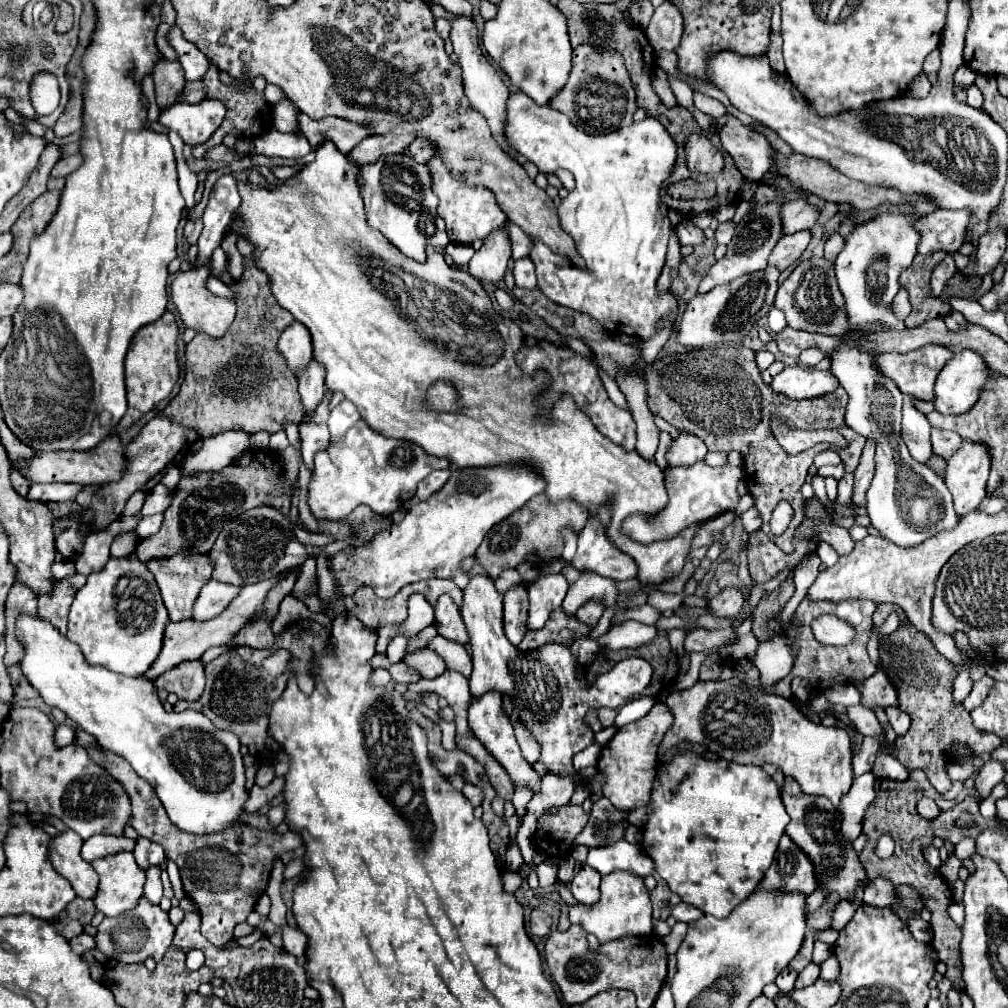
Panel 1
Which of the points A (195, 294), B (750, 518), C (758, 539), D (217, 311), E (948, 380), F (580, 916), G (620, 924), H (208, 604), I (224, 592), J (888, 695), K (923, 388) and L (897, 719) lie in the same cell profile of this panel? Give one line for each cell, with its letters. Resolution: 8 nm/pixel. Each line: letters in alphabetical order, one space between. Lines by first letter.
A D
B
C
E
F G
H I
J
K
L

